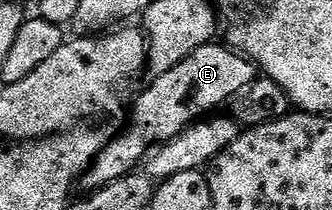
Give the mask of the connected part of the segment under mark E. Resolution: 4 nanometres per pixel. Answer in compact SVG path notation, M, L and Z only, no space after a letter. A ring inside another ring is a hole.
M226 44L202 45L177 67L158 74L155 82L140 95L131 109L131 122L120 137L112 136L98 159L83 174L82 188L101 189L117 179L129 176L144 164L145 158L164 141L171 141L189 125L206 118L218 105L226 106L231 98L256 80L257 69L242 53Z

